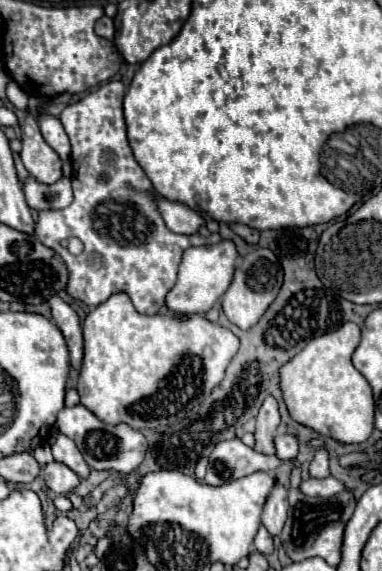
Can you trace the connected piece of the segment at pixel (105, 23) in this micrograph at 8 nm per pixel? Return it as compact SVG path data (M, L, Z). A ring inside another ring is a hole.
M103 16L99 18L99 22L95 24L95 32L101 36L101 38L107 38L107 40L113 40L115 36L115 26L113 26L113 20Z

